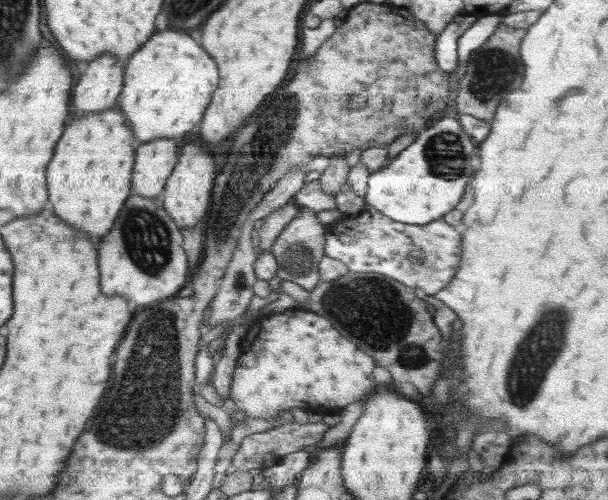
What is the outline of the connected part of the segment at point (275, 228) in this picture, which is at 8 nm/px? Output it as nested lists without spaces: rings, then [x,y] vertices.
[[[288,201],[282,207],[278,207],[270,212],[270,215],[266,216],[259,229],[260,240],[258,248],[255,250],[256,254],[262,253],[264,249],[270,248],[281,231],[298,214],[300,214],[300,207],[294,201]]]

